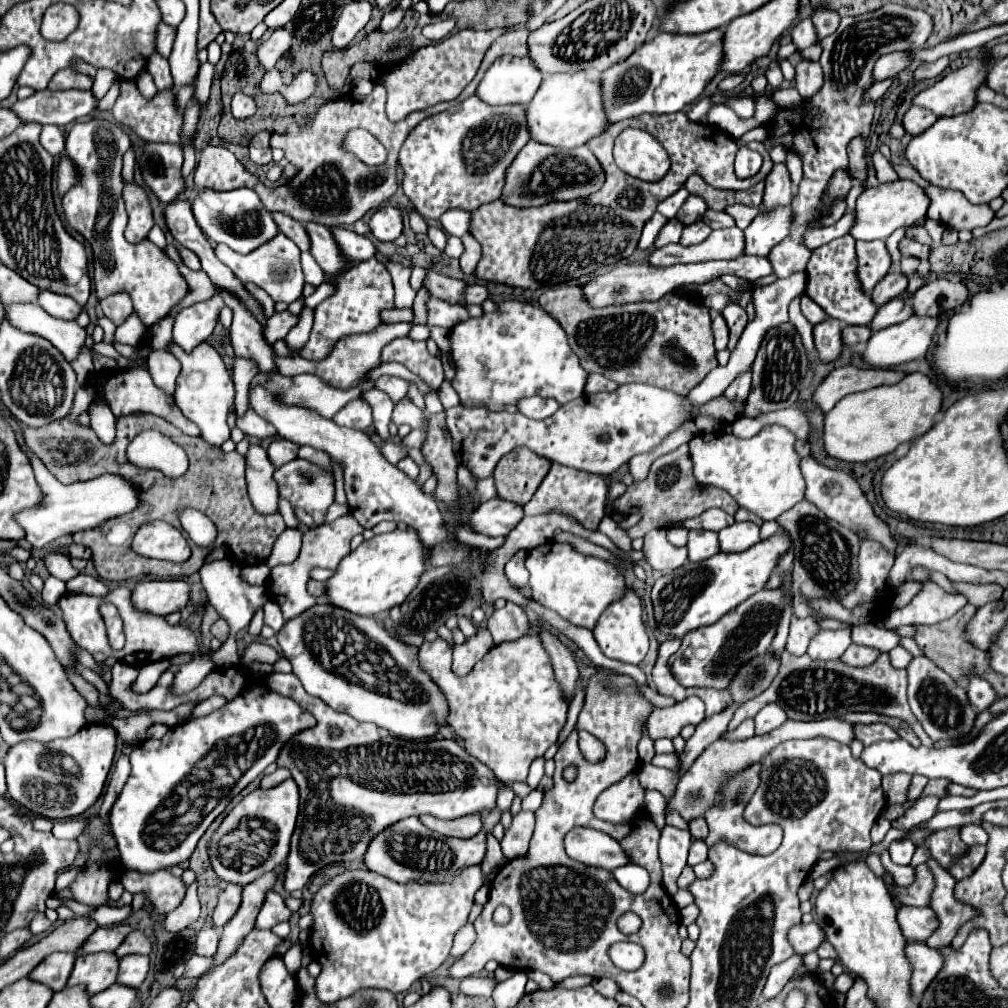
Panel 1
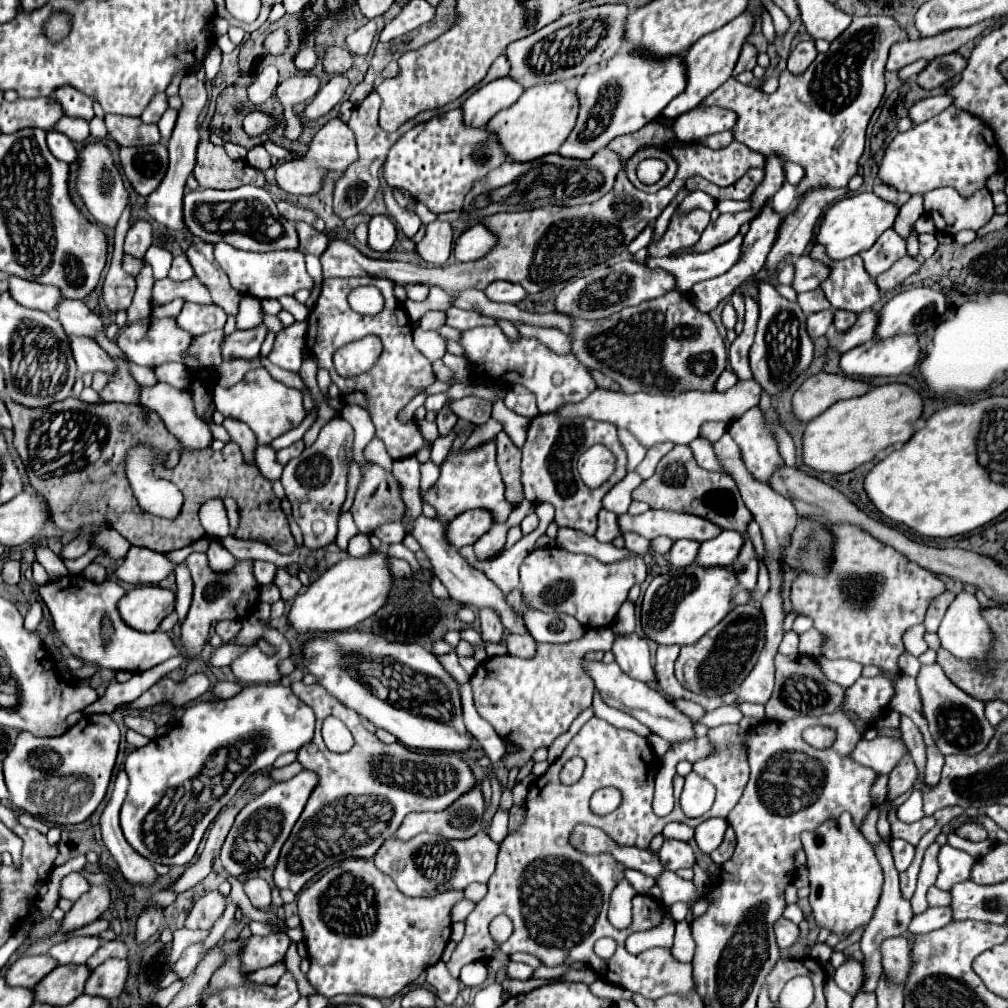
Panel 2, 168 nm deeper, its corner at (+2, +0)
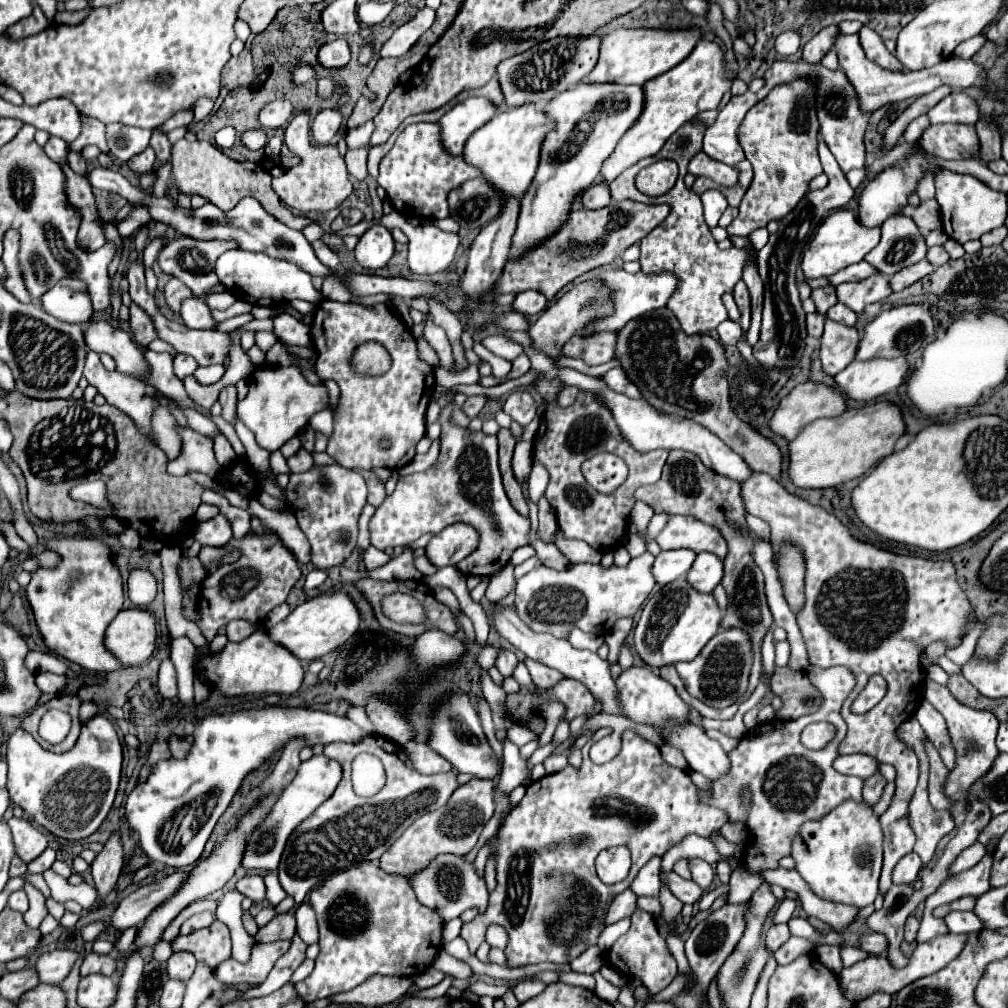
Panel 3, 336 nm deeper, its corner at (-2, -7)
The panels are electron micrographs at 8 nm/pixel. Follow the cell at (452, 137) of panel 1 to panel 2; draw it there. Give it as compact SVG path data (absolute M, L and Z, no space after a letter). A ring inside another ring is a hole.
M453 109L415 125L391 147L383 175L389 187L407 189L417 203L423 203L431 213L461 211L467 193L491 169L505 161L507 153L497 135L485 127L471 127L463 121L463 109Z

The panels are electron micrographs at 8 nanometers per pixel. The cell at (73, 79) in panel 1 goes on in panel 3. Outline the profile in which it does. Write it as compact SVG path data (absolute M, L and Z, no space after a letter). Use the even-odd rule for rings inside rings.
M81 116L81 118L83 118L81 136L75 142L67 144L67 152L71 152L71 150L83 150L89 144L97 146L103 154L109 152L107 142L105 142L105 124L99 122L99 120L95 120L95 118L87 118L87 116Z

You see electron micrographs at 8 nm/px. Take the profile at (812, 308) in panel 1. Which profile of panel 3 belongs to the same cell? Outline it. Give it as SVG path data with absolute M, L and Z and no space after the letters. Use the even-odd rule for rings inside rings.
M827 286L827 288L817 288L817 290L813 290L811 300L815 302L817 312L827 314L827 310L829 310L833 304L837 304L837 294L835 294L835 288L833 288L833 286Z

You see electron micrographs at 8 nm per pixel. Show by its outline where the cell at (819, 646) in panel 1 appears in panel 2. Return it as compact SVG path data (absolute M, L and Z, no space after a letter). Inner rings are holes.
M809 629L807 633L801 635L799 653L819 659L823 655L823 645L825 645L825 635L821 631L817 631L817 629Z

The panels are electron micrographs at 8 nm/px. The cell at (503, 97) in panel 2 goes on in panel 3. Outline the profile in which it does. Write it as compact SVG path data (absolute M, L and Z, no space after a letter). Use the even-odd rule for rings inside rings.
M465 98L457 102L437 122L441 146L451 156L459 156L469 132L475 132L475 128L491 120L493 114L497 114L497 108L485 98Z

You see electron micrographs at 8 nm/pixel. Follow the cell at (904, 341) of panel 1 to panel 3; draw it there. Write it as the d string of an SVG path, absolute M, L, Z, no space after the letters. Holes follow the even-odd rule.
M867 360L865 364L851 362L835 376L837 390L855 402L869 402L887 392L897 390L909 372L907 360Z

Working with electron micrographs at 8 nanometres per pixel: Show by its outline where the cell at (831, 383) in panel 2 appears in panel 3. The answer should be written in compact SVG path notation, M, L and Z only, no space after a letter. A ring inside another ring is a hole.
M803 382L803 384L797 384L797 386L779 402L777 410L773 412L773 416L771 416L771 420L769 420L769 428L771 428L775 434L783 436L787 442L791 442L805 424L811 424L811 422L817 420L817 418L835 418L835 416L843 414L845 410L847 410L845 398L843 398L837 390L833 390L833 388L825 386L825 384Z

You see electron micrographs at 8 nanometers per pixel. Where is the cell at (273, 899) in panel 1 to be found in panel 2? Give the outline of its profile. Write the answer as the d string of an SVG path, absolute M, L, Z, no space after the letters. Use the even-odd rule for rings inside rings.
M259 877L247 879L245 881L245 893L251 899L255 909L261 909L261 911L271 909L271 887L265 879L259 879Z

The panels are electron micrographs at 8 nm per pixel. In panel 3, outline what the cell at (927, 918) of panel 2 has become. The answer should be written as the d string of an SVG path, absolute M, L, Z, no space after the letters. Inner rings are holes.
M951 912L945 916L945 924L951 932L977 932L985 928L975 912Z

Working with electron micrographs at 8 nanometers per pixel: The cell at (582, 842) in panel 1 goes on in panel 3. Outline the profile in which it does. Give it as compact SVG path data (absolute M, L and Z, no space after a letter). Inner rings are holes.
M669 872L663 876L669 890L683 902L683 904L695 904L701 896L703 896L703 890L693 882L693 880L683 880L681 876L677 876L675 872Z

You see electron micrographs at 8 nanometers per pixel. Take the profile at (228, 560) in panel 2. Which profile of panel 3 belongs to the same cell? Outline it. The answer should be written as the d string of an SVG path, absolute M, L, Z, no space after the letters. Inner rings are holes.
M219 512L215 518L207 520L207 522L199 522L193 528L193 536L201 542L201 544L211 544L211 546L225 546L231 538L233 538L233 530L231 530L231 522L229 518Z

